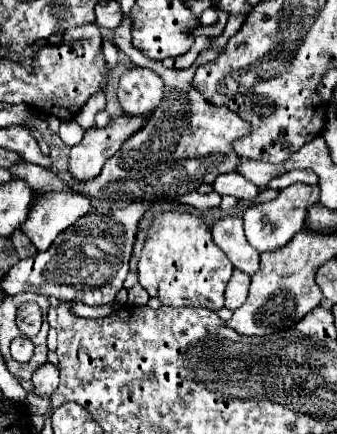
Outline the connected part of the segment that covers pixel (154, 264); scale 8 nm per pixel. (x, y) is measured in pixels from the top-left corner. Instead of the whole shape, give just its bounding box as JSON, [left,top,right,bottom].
[139,212,233,310]

